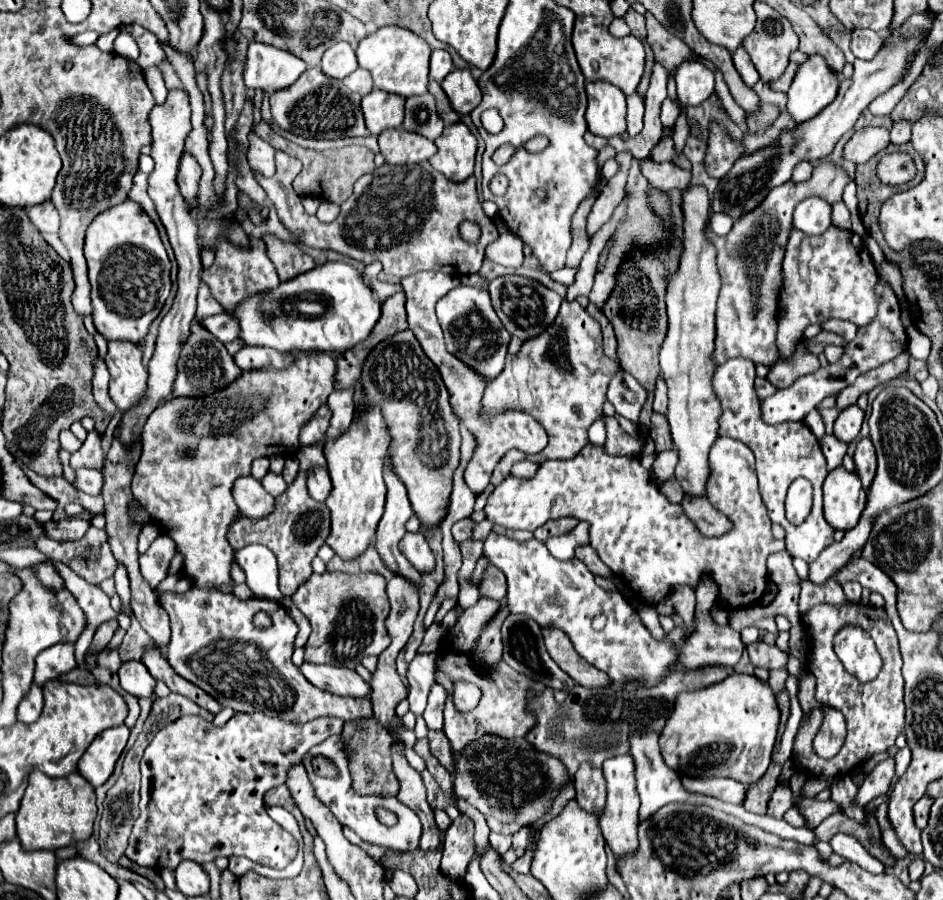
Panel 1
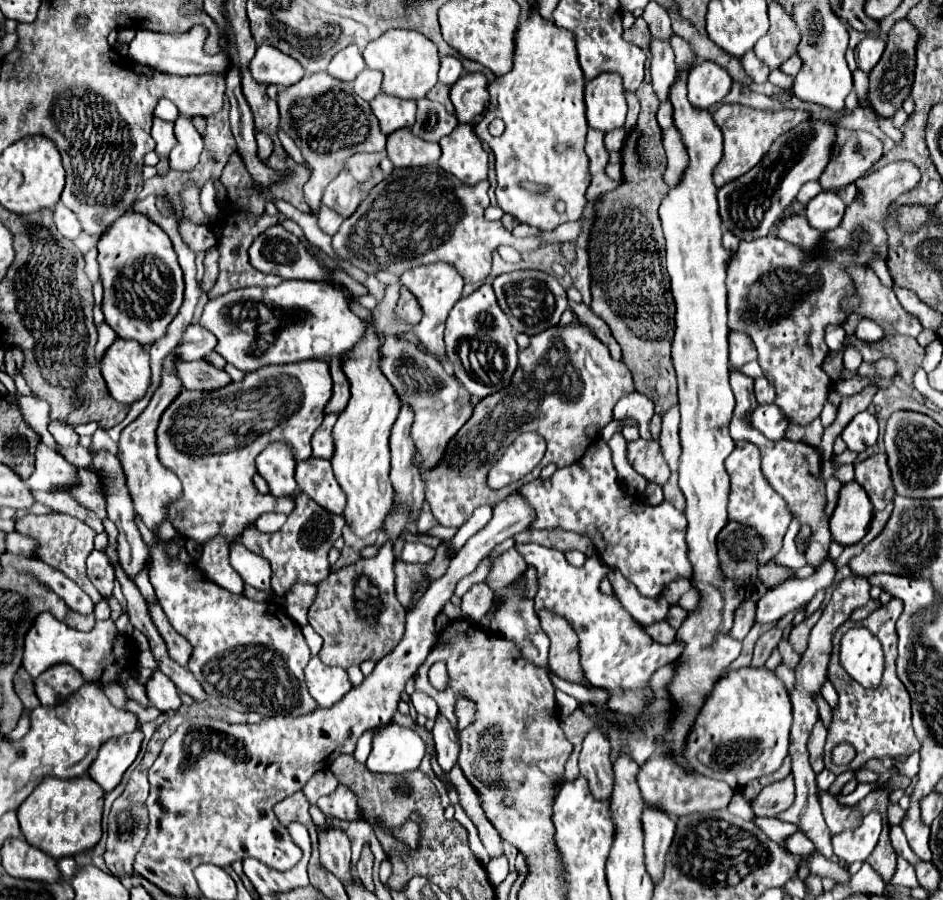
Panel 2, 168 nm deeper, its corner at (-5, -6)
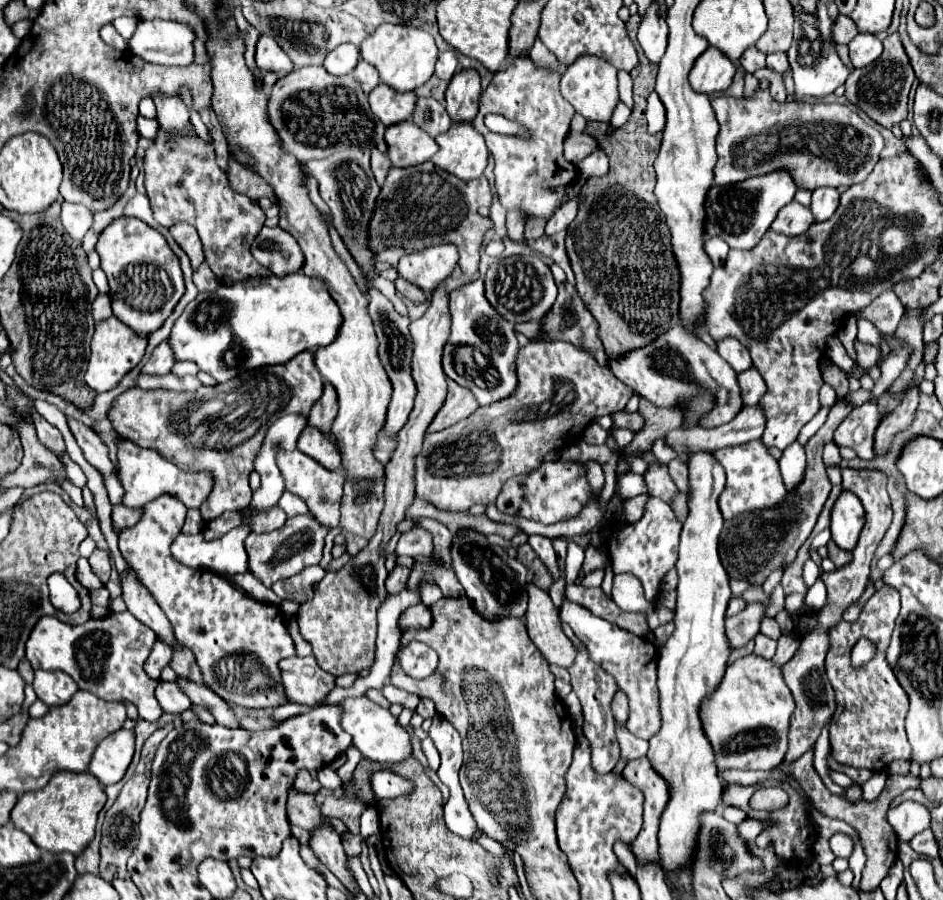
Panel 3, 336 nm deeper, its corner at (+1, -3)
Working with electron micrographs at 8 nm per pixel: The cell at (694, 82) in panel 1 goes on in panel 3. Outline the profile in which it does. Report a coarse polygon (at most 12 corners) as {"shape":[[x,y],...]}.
{"shape":[[715,47],[695,61],[689,83],[709,95],[731,85],[735,65]]}

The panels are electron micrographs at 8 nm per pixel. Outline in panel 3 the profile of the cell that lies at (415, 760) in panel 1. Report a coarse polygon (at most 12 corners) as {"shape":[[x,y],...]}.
{"shape":[[365,695],[343,699],[341,727],[363,757],[399,763],[411,735]]}

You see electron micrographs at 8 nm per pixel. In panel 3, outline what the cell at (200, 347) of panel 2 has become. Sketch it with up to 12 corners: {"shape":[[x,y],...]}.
{"shape":[[167,341],[155,347],[141,373],[165,375],[173,367]]}

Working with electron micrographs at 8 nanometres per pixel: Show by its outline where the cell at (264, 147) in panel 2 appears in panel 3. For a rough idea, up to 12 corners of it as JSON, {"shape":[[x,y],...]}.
{"shape":[[351,75],[277,79],[269,119],[301,163],[375,147],[385,125]]}

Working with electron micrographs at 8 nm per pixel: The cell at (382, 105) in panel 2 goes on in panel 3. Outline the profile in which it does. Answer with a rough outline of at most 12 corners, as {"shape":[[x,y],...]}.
{"shape":[[381,83],[369,93],[385,127],[411,119],[417,97]]}

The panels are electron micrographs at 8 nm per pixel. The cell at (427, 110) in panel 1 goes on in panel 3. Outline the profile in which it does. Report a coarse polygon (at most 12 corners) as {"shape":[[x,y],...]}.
{"shape":[[419,97],[411,119],[431,137],[451,127],[445,105]]}

